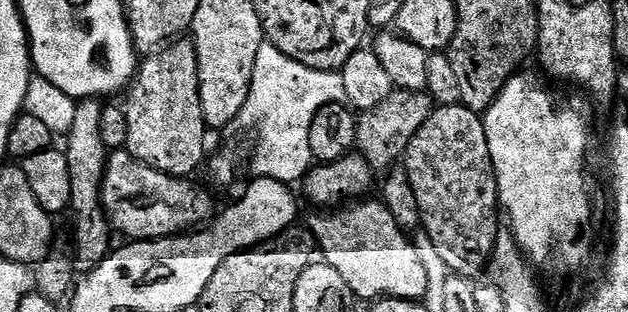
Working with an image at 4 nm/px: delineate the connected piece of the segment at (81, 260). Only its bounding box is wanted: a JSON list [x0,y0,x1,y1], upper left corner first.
[64,98,112,269]

